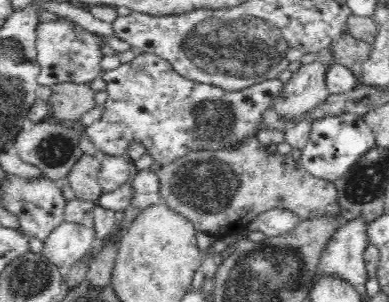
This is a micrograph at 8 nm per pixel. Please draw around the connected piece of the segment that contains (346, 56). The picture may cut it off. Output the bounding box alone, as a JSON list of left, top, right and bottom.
[329,33,371,80]

